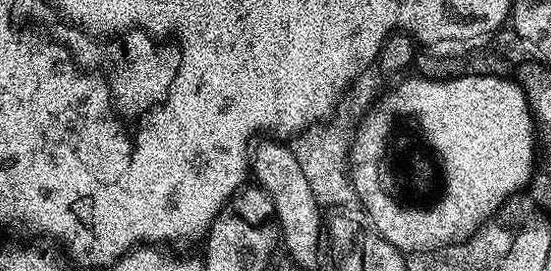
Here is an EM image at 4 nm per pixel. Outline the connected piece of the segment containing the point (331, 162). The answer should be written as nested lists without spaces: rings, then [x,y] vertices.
[[[377,65],[367,66],[354,78],[350,87],[343,93],[330,121],[311,125],[298,134],[291,143],[294,157],[309,180],[315,197],[324,205],[347,207],[356,200],[355,188],[350,173],[350,151],[352,139],[358,124],[384,92],[387,79]]]

